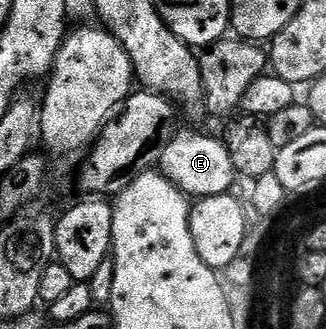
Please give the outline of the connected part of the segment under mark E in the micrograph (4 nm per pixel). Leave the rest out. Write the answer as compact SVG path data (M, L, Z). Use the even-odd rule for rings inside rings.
M195 127L187 128L191 129L180 128L174 133L159 153L158 172L191 199L231 193L231 184L235 181L235 173L237 174L237 162L231 158L227 141L214 137L211 133L198 133Z

